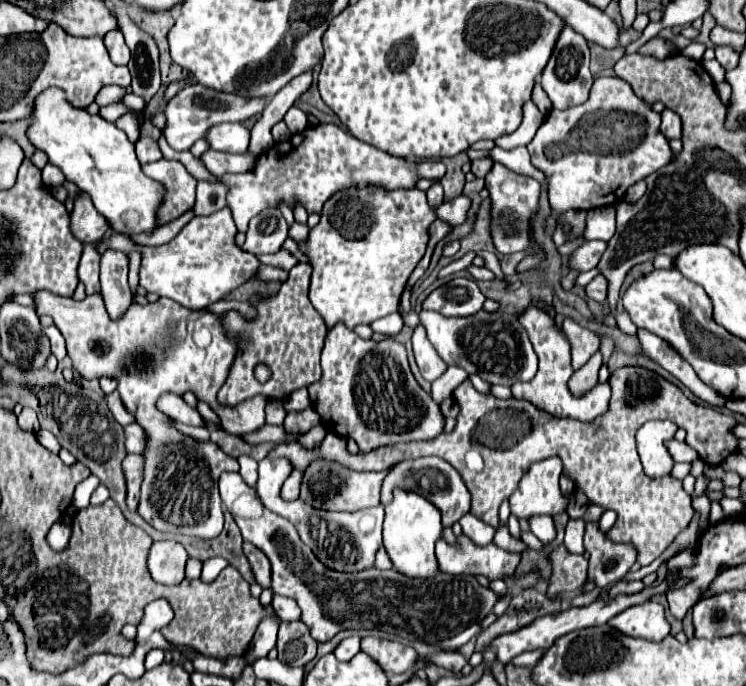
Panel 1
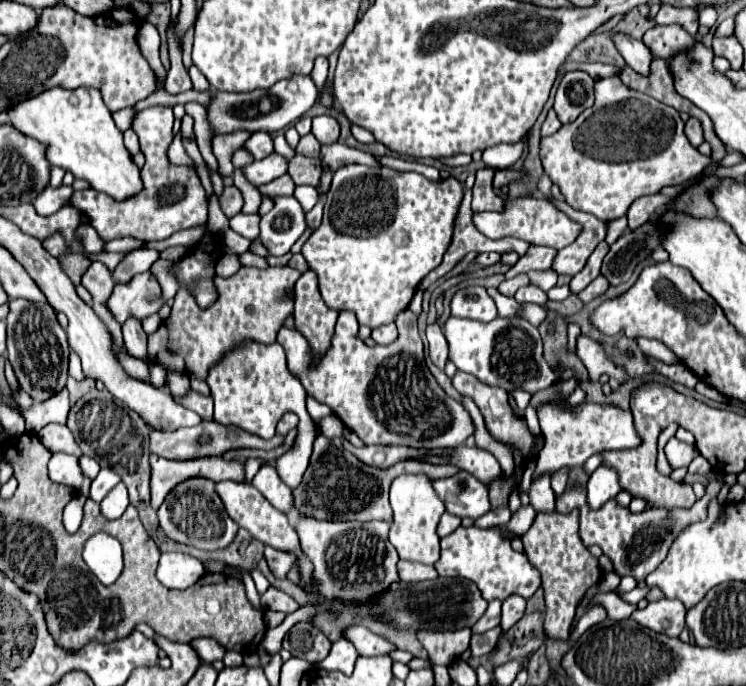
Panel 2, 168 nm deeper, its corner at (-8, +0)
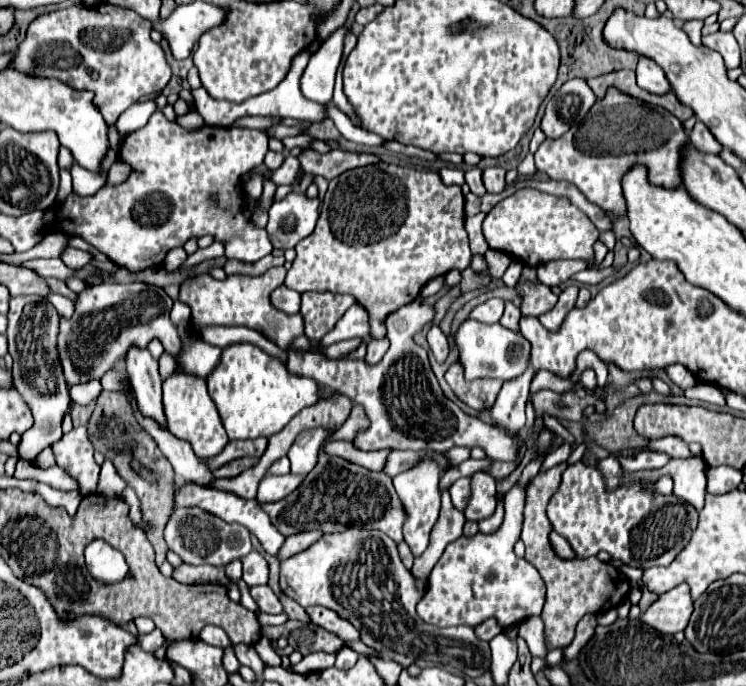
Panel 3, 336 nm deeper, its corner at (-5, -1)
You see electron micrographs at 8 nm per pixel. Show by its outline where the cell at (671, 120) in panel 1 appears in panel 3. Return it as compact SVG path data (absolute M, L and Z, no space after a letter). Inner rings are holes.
M701 121L695 123L689 139L691 139L693 147L697 147L699 151L705 151L705 153L721 153L721 149L723 149L721 143L717 143L713 133L709 133L709 129Z

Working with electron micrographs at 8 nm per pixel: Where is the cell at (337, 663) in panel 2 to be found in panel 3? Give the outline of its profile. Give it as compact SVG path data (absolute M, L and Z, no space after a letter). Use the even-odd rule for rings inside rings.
M343 647L343 649L339 651L339 655L337 655L335 667L339 667L339 669L351 669L351 667L357 663L357 657L359 657L359 655L357 655L353 649Z

